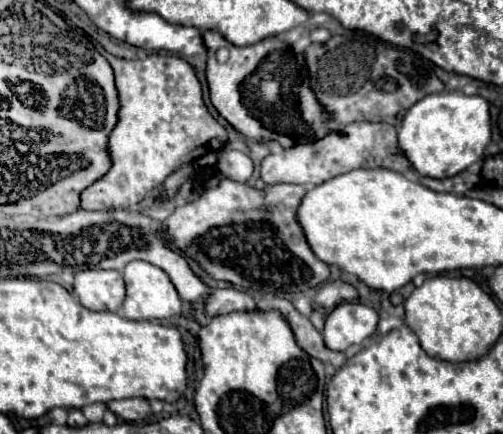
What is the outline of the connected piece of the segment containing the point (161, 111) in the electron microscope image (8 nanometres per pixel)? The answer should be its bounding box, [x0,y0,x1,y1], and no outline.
[79,49,227,211]

